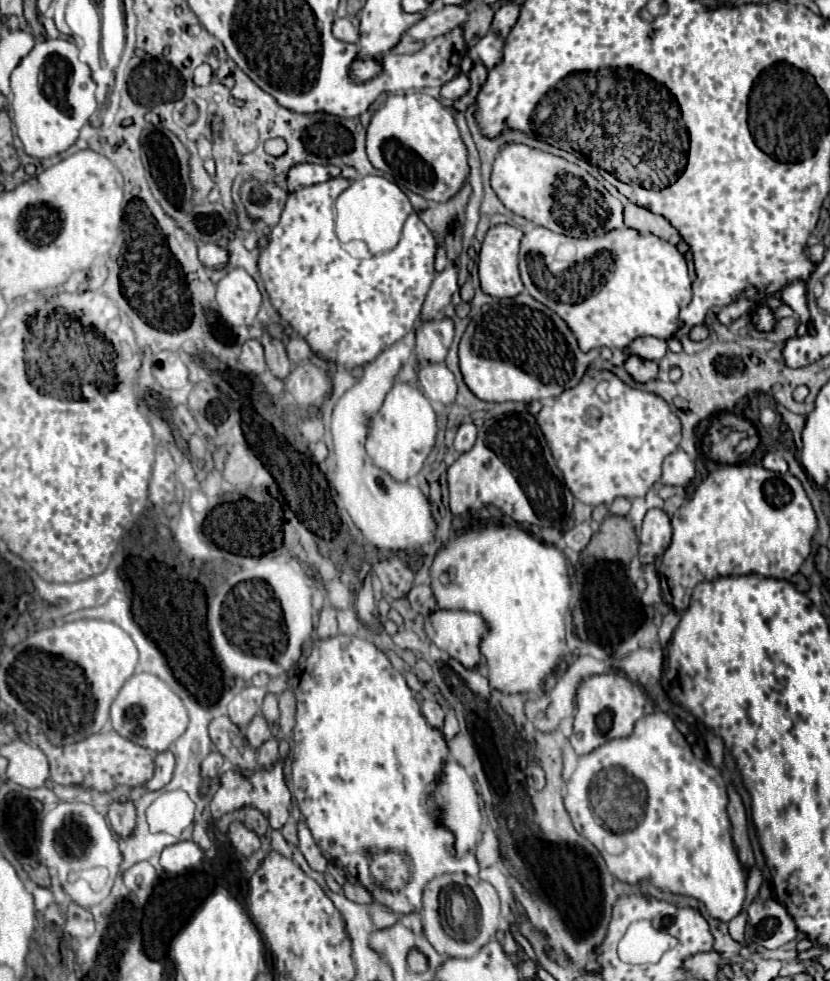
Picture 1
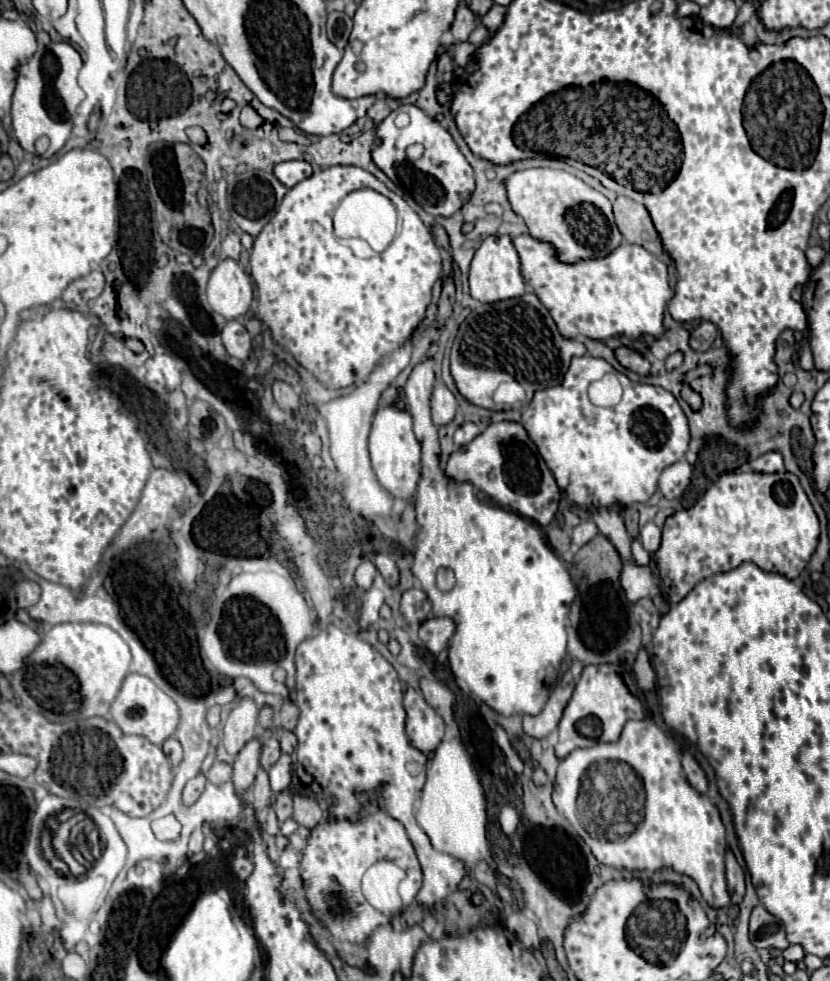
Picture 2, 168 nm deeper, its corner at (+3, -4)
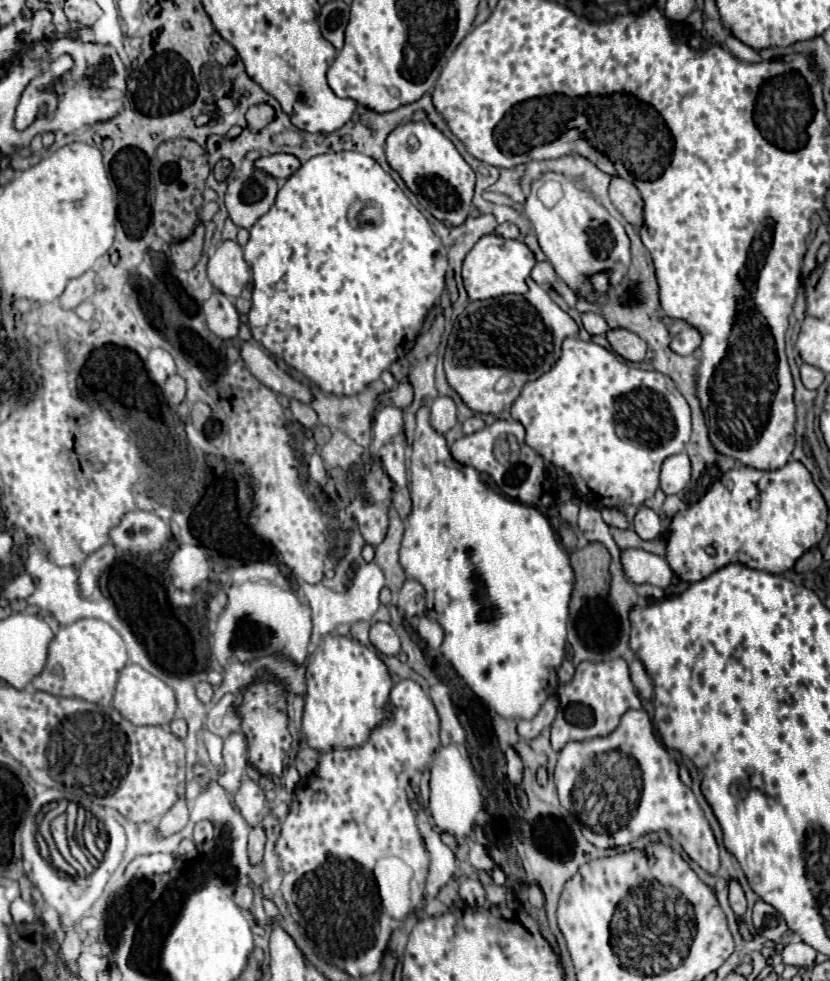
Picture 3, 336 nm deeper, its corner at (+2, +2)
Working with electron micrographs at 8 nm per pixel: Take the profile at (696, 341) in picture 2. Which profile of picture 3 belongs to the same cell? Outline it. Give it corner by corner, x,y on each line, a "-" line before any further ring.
689,326
685,332
679,332
673,342
671,342
671,348
681,354
681,356
687,356
687,354
695,354
701,346
701,332
693,326

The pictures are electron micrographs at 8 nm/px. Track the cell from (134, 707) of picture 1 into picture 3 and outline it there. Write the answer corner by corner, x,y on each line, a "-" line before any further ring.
127,664
121,670
113,696
113,706
117,708
117,712
121,712
123,718
127,718
135,726
167,726
171,720
179,717
175,690
171,690
163,680
137,664

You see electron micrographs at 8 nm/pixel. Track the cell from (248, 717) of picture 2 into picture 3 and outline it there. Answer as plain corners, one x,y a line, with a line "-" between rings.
241,730
231,732
225,738
223,760
225,760
225,772
219,776
219,784
229,794
233,794
237,790
237,784
241,782
241,776
245,776
247,766
247,738

